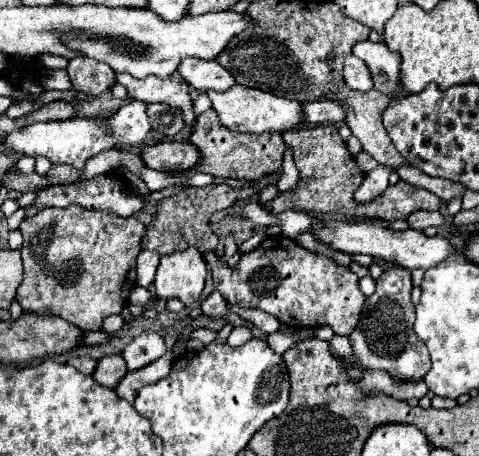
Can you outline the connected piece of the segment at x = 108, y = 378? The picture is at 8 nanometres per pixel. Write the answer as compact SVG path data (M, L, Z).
M108 355L108 357L102 357L98 361L98 367L96 367L92 377L100 385L104 385L108 389L114 389L126 373L128 373L128 369L126 369L126 361L122 359L122 355Z

